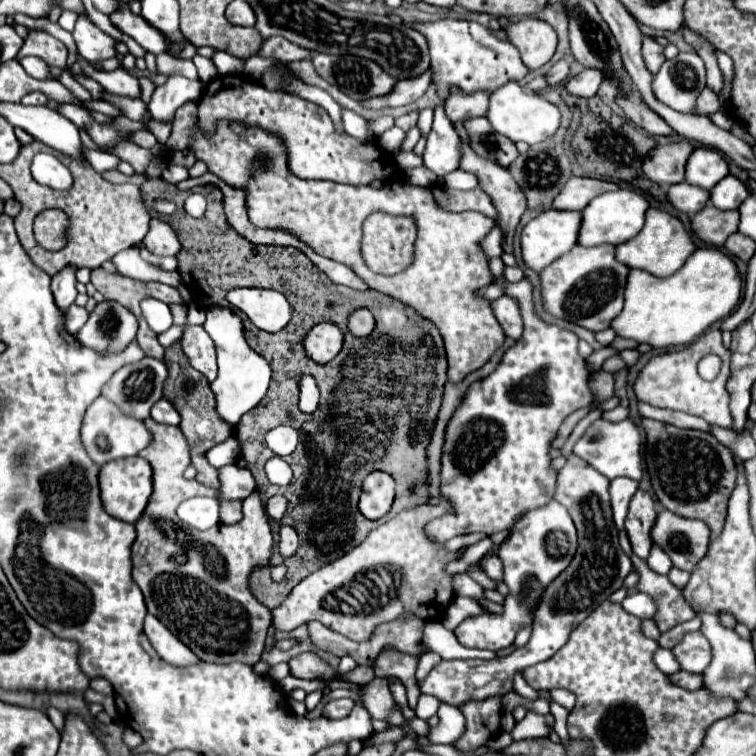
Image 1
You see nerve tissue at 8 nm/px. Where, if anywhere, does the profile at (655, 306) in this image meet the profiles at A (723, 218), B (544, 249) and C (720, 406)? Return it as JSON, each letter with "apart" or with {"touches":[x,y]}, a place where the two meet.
{"A":{"touches":[715,246]},"B":"apart","C":{"touches":[702,333]}}

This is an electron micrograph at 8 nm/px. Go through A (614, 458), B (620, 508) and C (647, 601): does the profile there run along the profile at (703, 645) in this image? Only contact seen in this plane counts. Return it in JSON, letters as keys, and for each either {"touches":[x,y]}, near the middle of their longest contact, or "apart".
{"A":"apart","B":"apart","C":"apart"}

